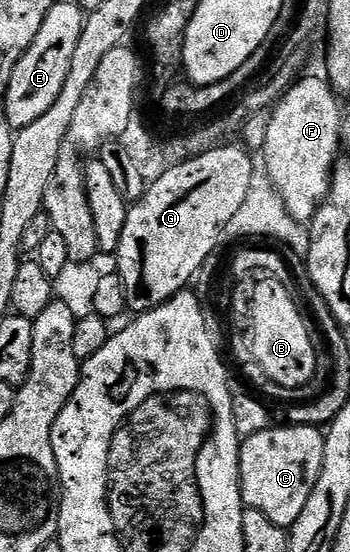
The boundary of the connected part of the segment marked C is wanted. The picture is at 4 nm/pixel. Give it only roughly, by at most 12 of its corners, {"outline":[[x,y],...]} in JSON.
{"outline":[[324,432],[243,437],[240,493],[291,530],[322,474]]}

